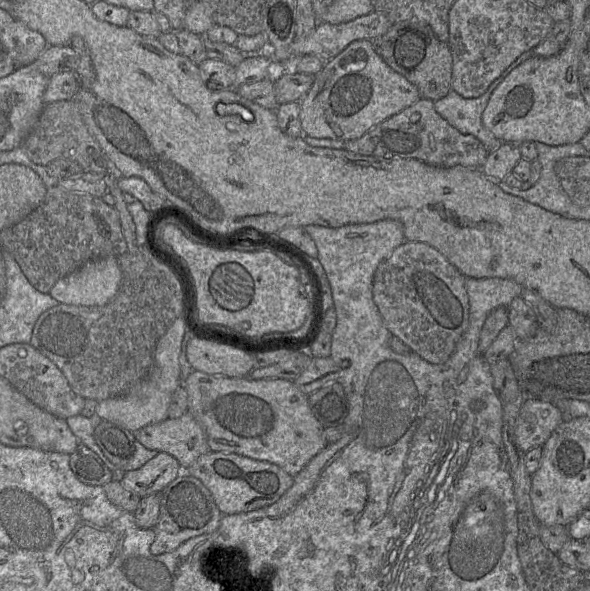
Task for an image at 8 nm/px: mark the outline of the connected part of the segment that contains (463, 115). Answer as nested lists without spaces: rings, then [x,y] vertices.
[[[533,50],[518,57],[487,89],[477,98],[464,98],[453,89],[447,96],[434,101],[436,112],[463,134],[476,137],[489,153],[497,150],[504,142],[497,139],[482,123],[482,114],[488,101],[505,77],[517,66],[534,56]]]

